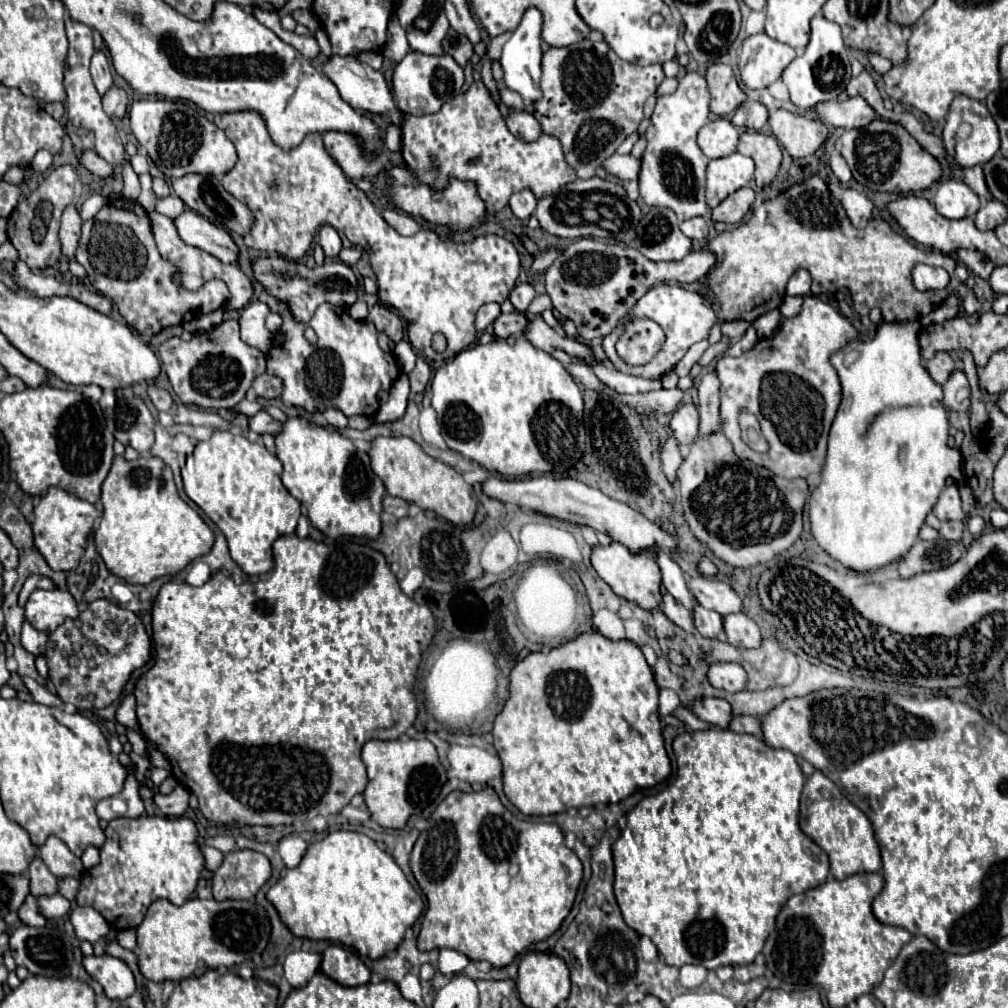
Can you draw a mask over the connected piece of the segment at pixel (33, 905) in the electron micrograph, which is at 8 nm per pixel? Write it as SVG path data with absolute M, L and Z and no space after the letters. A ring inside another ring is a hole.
M31 894L27 896L23 908L19 910L19 918L29 926L43 926L43 918L37 912L37 898L35 896L31 896Z

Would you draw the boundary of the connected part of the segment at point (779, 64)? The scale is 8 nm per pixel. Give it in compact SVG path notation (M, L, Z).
M755 34L743 40L739 56L741 80L747 88L767 88L773 84L785 66L795 58L795 50L767 34Z

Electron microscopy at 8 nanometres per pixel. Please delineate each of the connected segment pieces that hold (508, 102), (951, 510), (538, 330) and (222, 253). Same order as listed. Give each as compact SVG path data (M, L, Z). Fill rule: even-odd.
M499 88L499 94L501 94L501 100L507 108L519 108L523 110L523 98L517 94L517 92L511 92L509 88Z
M955 484L947 486L941 492L941 496L933 508L933 514L939 520L965 520L967 518L963 508L961 508L961 496L959 496L959 490Z
M541 316L531 318L531 320L527 322L523 334L525 334L525 338L527 338L535 348L539 348L539 350L543 350L543 352L549 352L549 354L551 354L553 350L565 350L565 352L569 352L569 354L573 354L573 356L579 356L579 358L587 360L587 362L593 360L591 350L589 350L587 346L583 346L583 344L577 342L577 340L569 340L569 338L559 336L553 328L549 328L549 326L545 324L545 320L543 320Z
M191 210L183 212L175 220L175 226L185 244L201 248L201 250L213 254L215 258L219 258L221 262L239 264L241 250L225 228L215 226L213 222L209 222L207 218L199 216L197 212L191 212Z

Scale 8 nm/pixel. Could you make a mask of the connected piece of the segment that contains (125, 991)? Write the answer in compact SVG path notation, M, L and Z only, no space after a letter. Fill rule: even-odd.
M85 956L87 974L97 980L109 1000L125 1000L135 992L135 978L123 960L113 956Z

